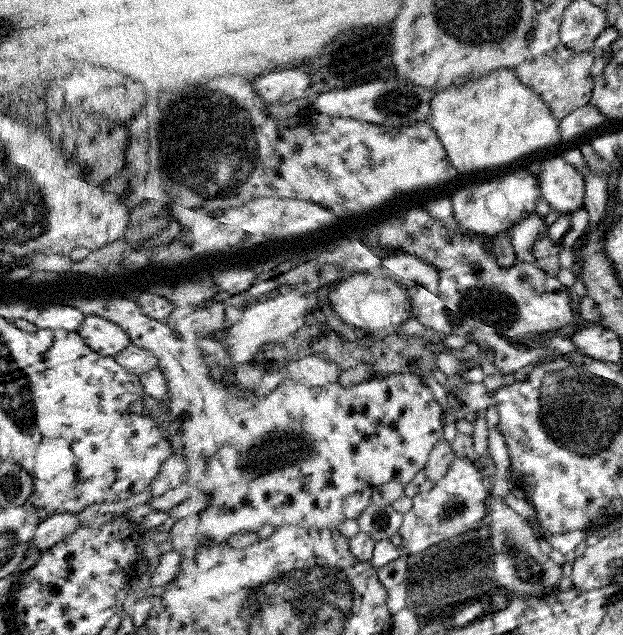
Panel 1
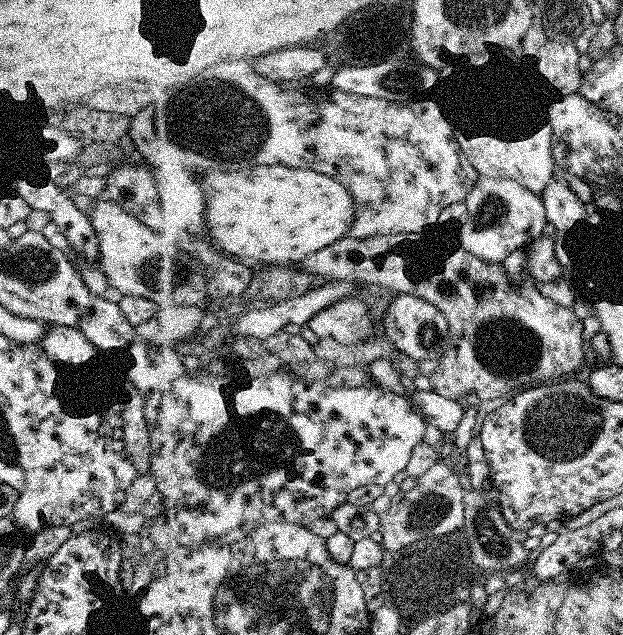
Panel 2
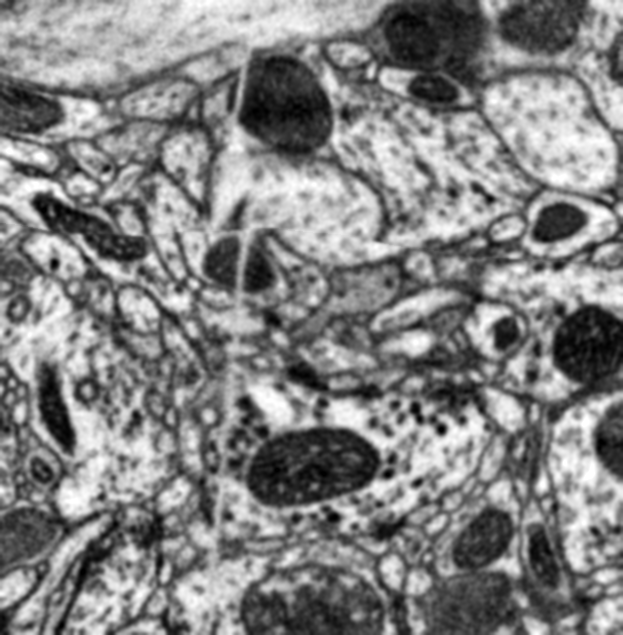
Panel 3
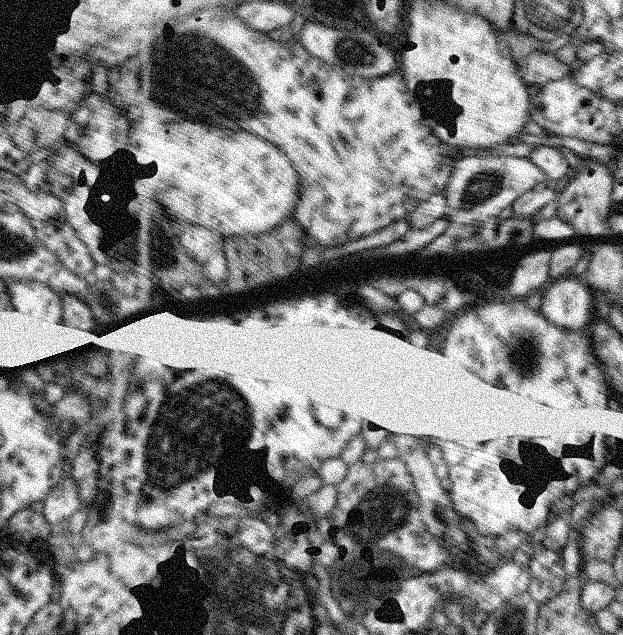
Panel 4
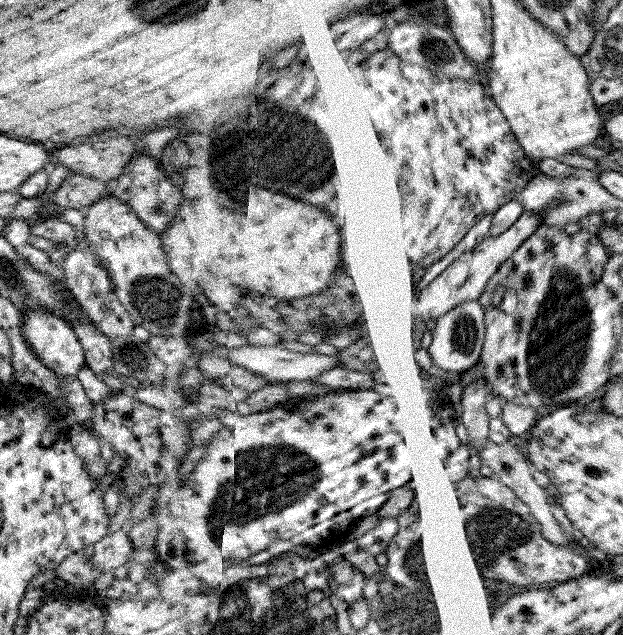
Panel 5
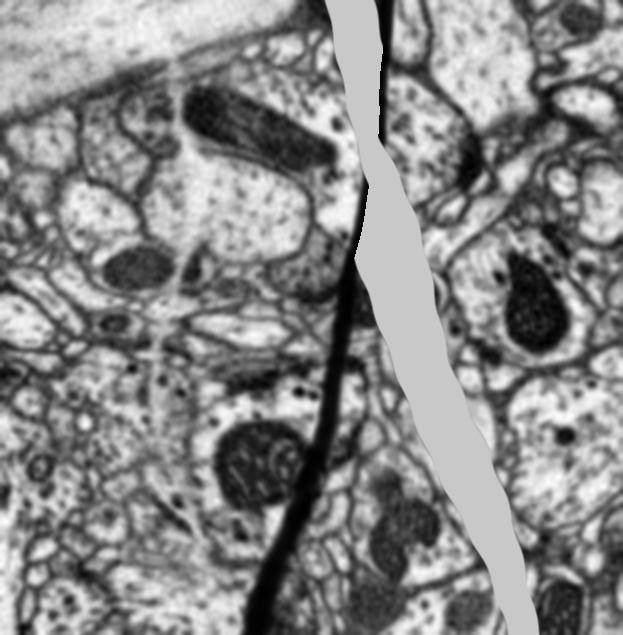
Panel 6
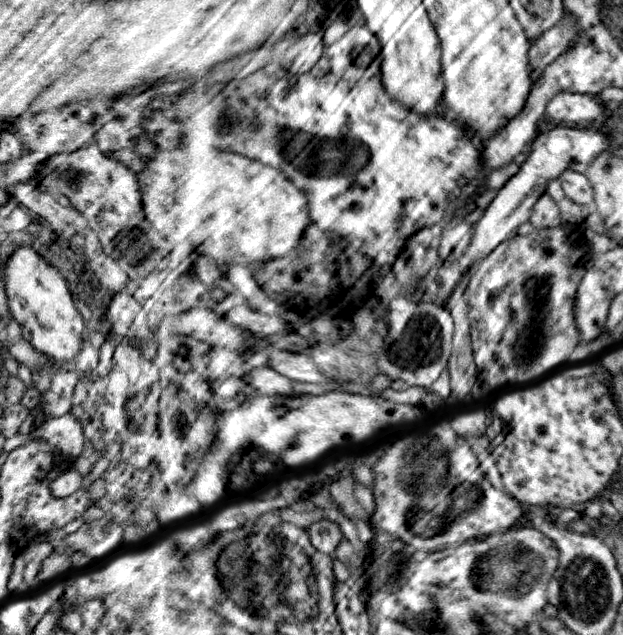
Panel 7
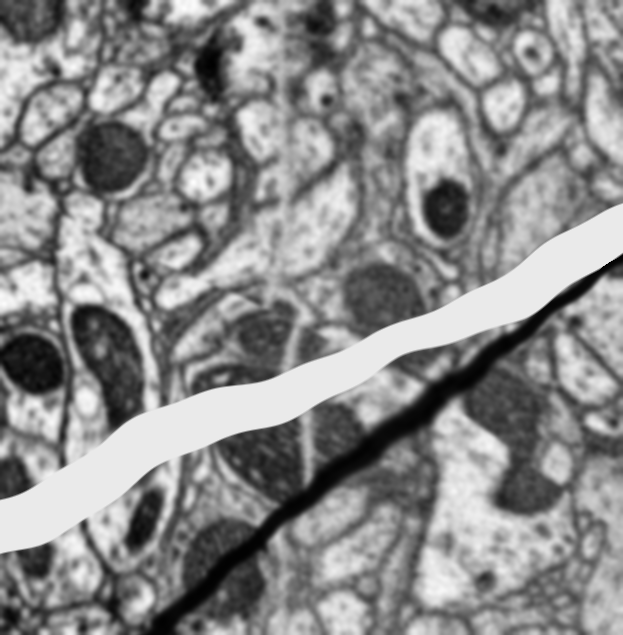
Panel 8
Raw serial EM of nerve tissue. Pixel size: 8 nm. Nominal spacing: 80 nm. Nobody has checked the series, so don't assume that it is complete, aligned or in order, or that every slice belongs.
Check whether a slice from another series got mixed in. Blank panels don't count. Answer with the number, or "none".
8

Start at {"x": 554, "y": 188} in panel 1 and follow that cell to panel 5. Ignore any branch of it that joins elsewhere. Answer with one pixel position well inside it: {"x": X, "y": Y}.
{"x": 617, "y": 182}

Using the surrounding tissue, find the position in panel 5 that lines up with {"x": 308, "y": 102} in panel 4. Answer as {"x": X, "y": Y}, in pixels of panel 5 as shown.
{"x": 407, "y": 114}

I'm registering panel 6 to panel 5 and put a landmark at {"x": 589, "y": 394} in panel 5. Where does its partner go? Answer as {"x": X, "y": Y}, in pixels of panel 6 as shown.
{"x": 581, "y": 356}

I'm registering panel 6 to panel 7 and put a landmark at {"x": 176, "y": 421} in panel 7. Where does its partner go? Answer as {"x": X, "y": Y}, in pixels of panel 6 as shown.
{"x": 169, "y": 406}

